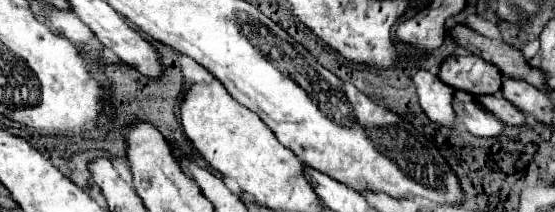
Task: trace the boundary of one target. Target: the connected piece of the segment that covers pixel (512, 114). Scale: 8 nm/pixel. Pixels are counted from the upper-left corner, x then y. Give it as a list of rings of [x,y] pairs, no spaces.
[[[499,92],[497,94],[483,94],[483,96],[475,96],[477,102],[481,106],[485,106],[485,110],[489,110],[493,116],[497,116],[499,120],[503,120],[509,126],[523,126],[527,120],[523,116],[521,110],[517,110],[511,102],[507,102]]]

